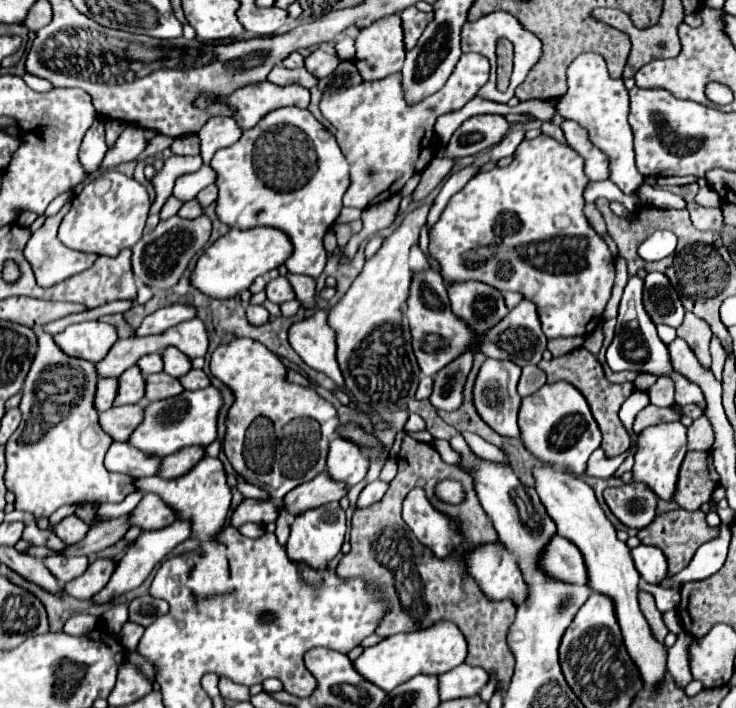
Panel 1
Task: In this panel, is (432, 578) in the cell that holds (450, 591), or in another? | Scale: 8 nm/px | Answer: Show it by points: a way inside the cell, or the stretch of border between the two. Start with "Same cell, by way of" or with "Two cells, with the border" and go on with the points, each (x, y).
Same cell, by way of (441, 584)

